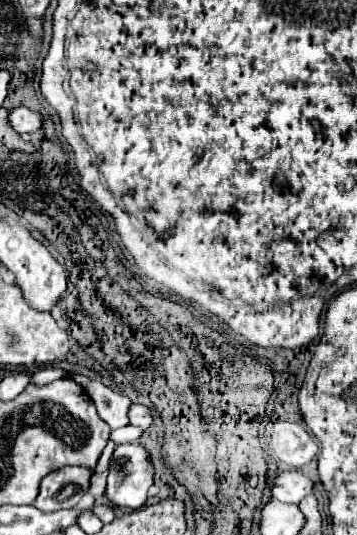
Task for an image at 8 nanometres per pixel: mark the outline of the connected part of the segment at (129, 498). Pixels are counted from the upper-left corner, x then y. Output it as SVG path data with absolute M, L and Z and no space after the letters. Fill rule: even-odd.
M121 444L111 458L107 500L119 508L137 510L147 500L155 468L143 444Z

